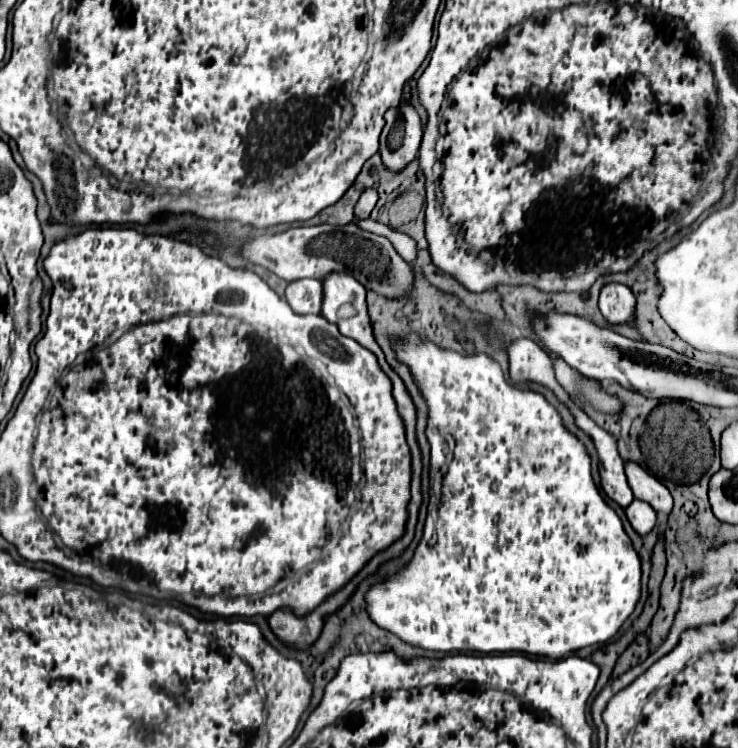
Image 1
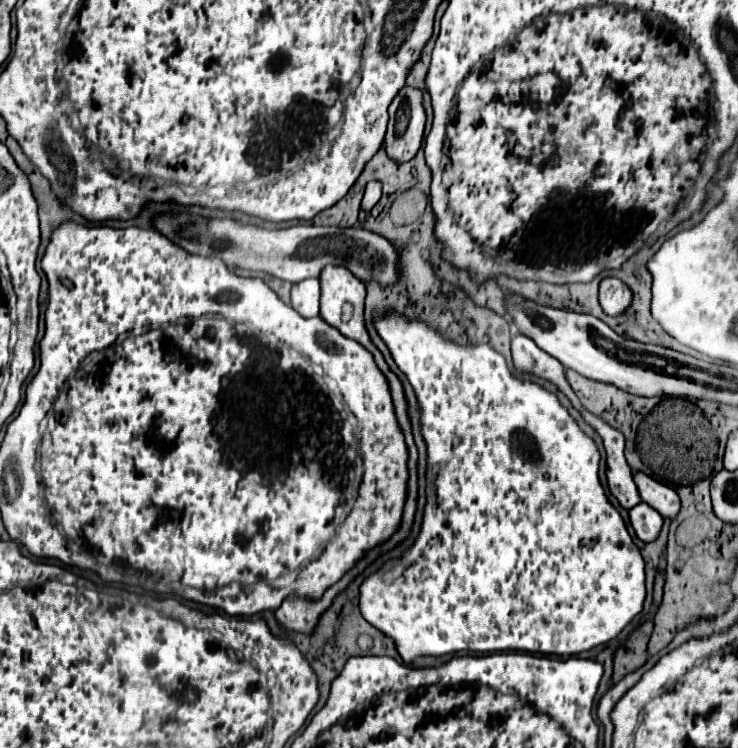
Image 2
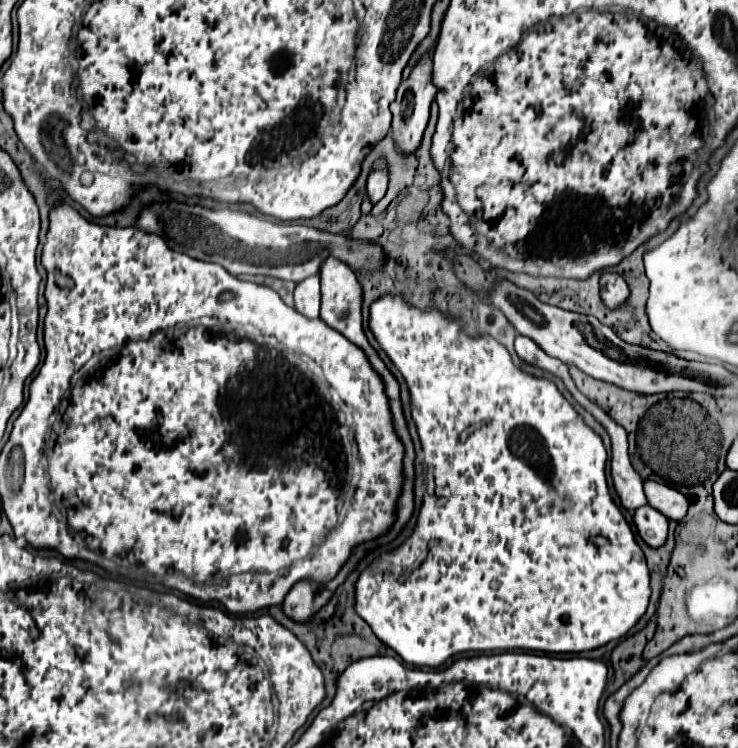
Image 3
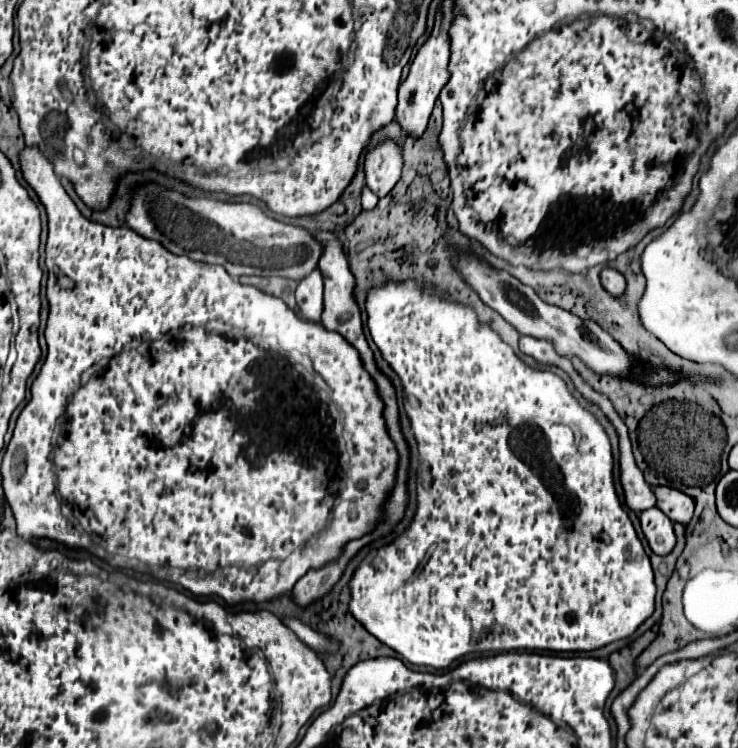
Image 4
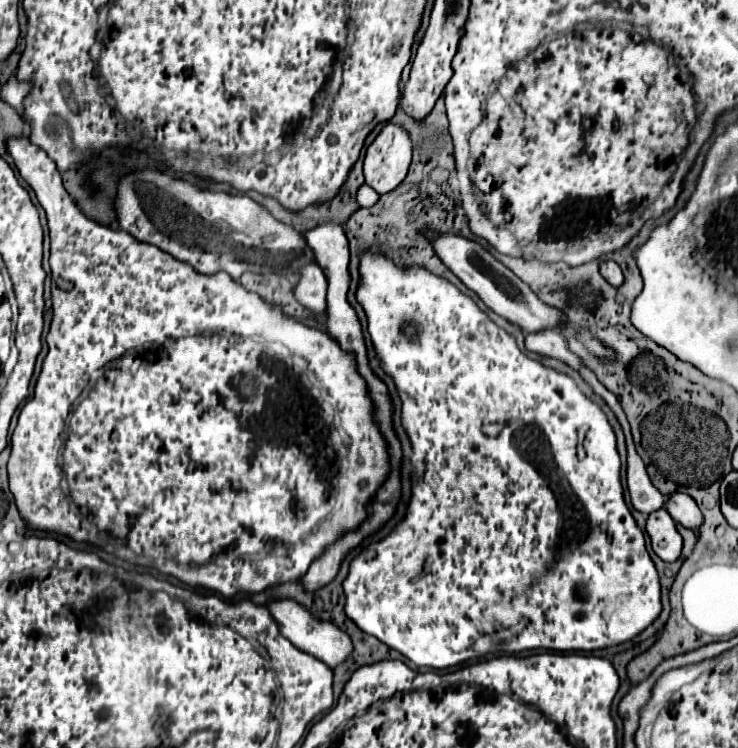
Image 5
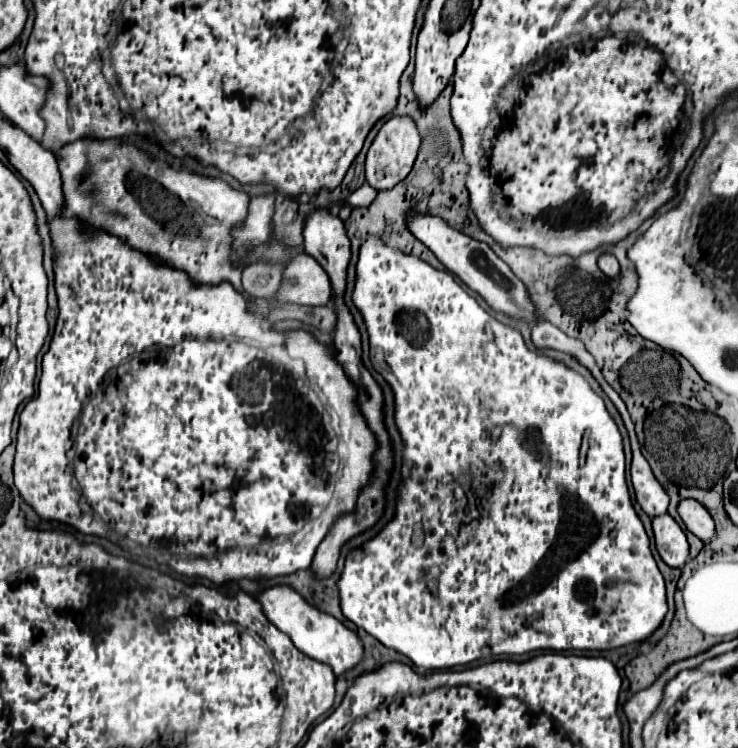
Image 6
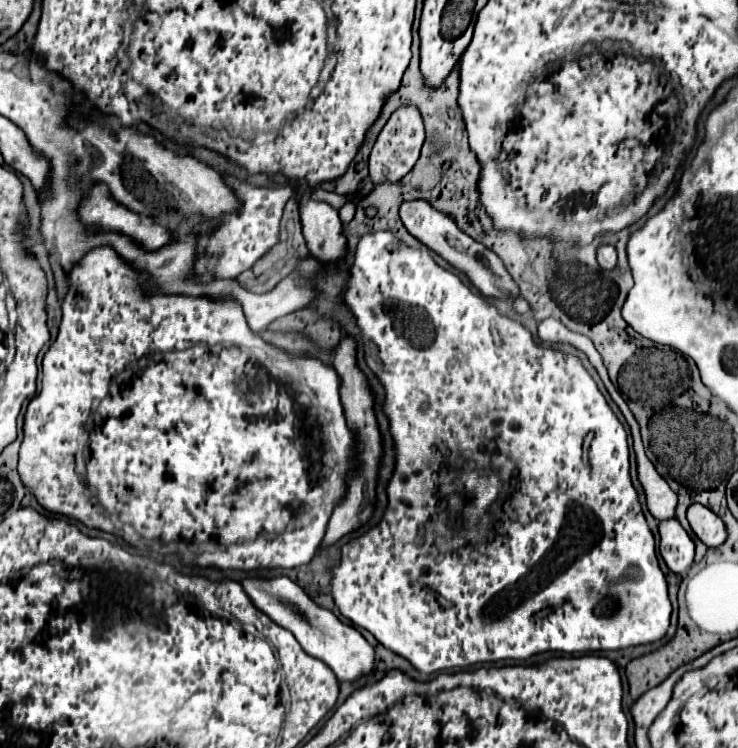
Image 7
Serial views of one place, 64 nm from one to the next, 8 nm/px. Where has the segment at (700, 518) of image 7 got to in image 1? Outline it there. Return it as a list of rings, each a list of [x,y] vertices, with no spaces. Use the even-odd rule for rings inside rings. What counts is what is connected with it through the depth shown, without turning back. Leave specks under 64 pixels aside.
[[[624,462],[626,480],[634,498],[648,502],[656,512],[668,514],[672,510],[672,496],[666,486],[662,486],[654,476],[650,476],[640,464]]]

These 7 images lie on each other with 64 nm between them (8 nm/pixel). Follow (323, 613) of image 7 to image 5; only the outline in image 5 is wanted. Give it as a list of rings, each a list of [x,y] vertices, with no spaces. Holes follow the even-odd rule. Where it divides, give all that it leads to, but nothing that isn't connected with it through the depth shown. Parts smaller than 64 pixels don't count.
[[[280,600],[280,602],[272,602],[268,606],[270,614],[276,618],[276,622],[280,624],[280,632],[294,644],[298,646],[300,650],[306,650],[308,654],[316,656],[318,660],[322,660],[324,664],[328,664],[330,668],[334,668],[336,664],[344,662],[350,652],[352,652],[352,644],[348,642],[348,634],[342,632],[340,628],[336,628],[334,624],[328,624],[328,622],[316,622],[314,616],[310,616],[310,612],[296,604],[294,600]]]

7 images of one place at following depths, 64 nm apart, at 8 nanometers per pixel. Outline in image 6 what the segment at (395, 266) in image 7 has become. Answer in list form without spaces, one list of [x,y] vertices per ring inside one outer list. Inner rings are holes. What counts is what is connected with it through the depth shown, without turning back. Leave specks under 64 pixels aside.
[[[368,238],[360,248],[352,300],[362,312],[368,328],[372,364],[388,380],[396,394],[396,424],[404,438],[406,452],[403,456],[396,518],[376,538],[368,540],[362,548],[350,552],[346,558],[342,578],[338,580],[344,616],[376,640],[380,640],[386,648],[398,650],[400,654],[408,656],[414,666],[424,670],[446,670],[470,664],[478,658],[484,658],[484,652],[494,656],[510,656],[526,654],[532,650],[610,650],[648,638],[662,624],[668,612],[666,588],[656,560],[652,558],[646,530],[630,502],[622,436],[618,432],[618,426],[610,418],[604,400],[592,392],[592,388],[580,374],[528,348],[520,332],[500,324],[488,312],[484,312],[476,298],[472,298],[448,272],[440,272],[416,256],[404,256],[400,250],[390,248],[380,238]],[[586,428],[590,428],[590,448],[584,466],[580,466],[578,450]],[[488,482],[492,486],[484,490]],[[416,524],[422,524],[424,530],[424,544],[419,548],[412,546],[412,530]],[[426,580],[436,580],[436,584],[430,588]]]

